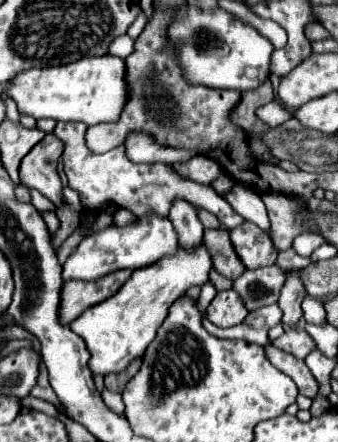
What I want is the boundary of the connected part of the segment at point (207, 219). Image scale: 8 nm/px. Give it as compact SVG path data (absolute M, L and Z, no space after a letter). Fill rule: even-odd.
M198 209L198 219L200 219L200 223L206 227L206 229L226 229L226 227L222 227L220 225L220 221L212 215L212 213L208 213L208 211L204 211L204 209Z

